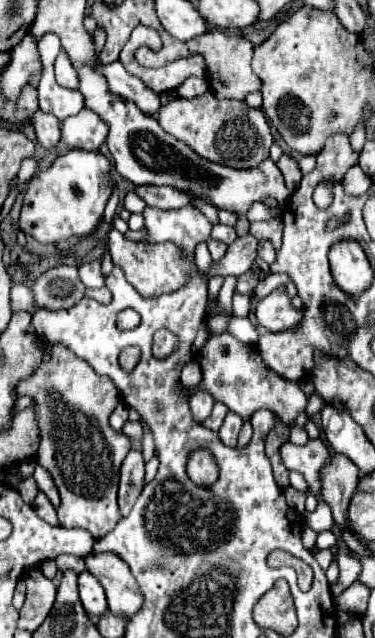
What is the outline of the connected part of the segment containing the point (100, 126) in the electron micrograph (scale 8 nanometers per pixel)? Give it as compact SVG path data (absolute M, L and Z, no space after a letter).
M82 109L78 115L62 121L62 141L84 151L98 151L108 137L108 125L92 109Z

